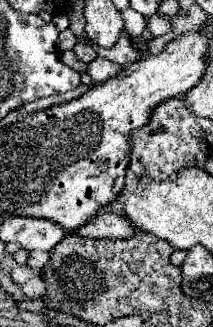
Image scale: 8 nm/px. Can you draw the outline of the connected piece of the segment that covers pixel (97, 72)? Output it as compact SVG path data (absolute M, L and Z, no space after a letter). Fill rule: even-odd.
M96 57L92 63L88 63L86 67L86 73L92 77L92 81L106 81L108 77L114 77L122 67L112 63L112 61L104 61L100 57Z

